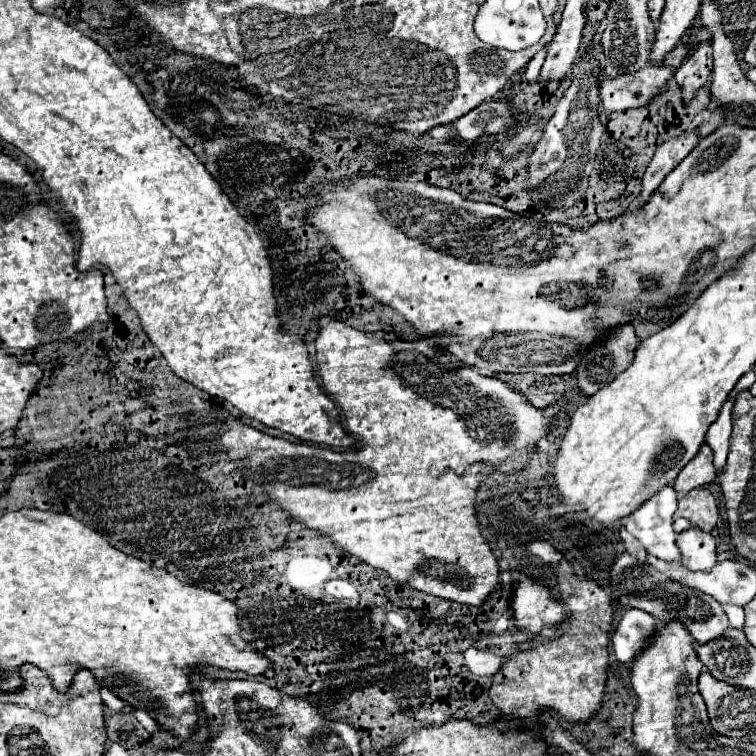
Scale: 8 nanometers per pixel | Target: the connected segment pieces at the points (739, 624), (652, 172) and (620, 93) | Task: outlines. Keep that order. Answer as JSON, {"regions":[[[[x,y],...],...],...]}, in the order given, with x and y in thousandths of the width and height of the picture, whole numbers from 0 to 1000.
{"regions":[[[[959,802],[959,810],[964,812],[964,825],[967,825],[967,831],[983,833],[983,828],[985,828],[983,804],[978,804],[978,802]]],[[[919,172],[888,183],[880,190],[874,190],[861,212],[861,217],[856,220],[853,230],[851,230],[851,249],[848,249],[848,259],[845,259],[845,275],[851,275],[858,262],[864,259],[864,254],[872,249],[872,243],[880,238],[880,233],[922,193],[925,188],[925,177]]],[[[853,87],[851,93],[840,95],[840,98],[829,98],[829,101],[816,101],[813,106],[808,103],[795,103],[795,135],[806,148],[813,146],[829,146],[829,143],[848,143],[856,140],[869,124],[872,119],[880,119],[882,106],[890,101],[890,93],[882,87]]]]}

